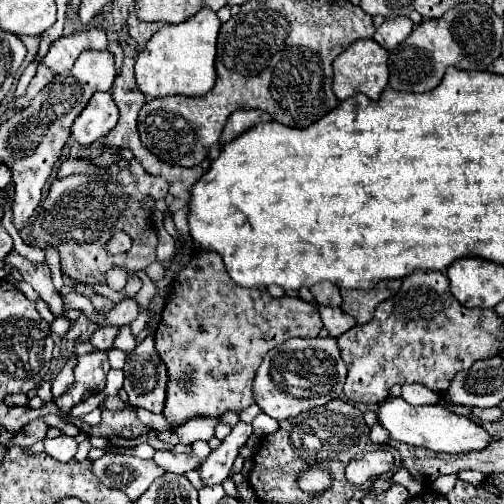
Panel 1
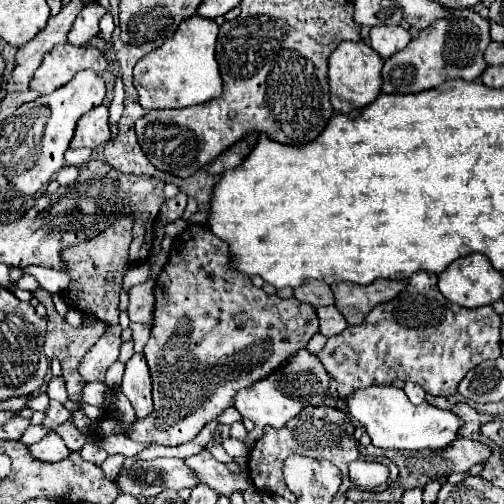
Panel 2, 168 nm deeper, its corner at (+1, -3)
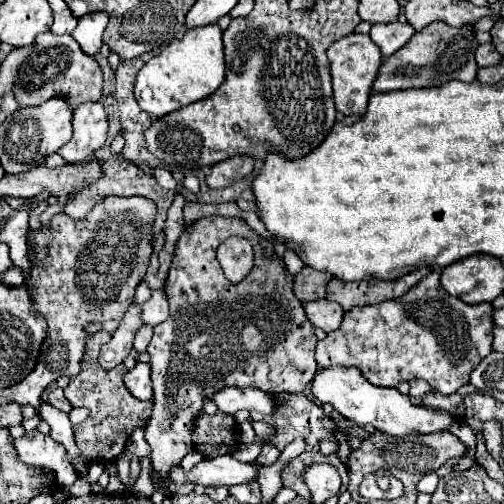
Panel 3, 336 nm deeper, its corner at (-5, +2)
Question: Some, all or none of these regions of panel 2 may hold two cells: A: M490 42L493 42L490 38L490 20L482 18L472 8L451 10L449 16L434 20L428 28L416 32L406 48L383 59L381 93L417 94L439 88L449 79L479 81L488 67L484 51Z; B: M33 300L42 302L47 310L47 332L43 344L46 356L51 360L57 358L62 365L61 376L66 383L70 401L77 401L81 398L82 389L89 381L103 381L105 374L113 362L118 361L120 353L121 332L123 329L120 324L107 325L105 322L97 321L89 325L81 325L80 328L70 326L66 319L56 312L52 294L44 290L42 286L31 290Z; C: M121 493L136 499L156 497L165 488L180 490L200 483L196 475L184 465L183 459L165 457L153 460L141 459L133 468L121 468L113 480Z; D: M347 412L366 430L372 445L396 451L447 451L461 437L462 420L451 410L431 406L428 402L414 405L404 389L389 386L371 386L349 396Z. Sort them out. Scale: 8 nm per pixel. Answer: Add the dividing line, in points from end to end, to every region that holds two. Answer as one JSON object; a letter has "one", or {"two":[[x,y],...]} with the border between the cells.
{"A":"one","B":{"two":[[107,325],[98,339],[82,356],[78,364],[78,373],[87,382]]},"C":"one","D":"one"}

